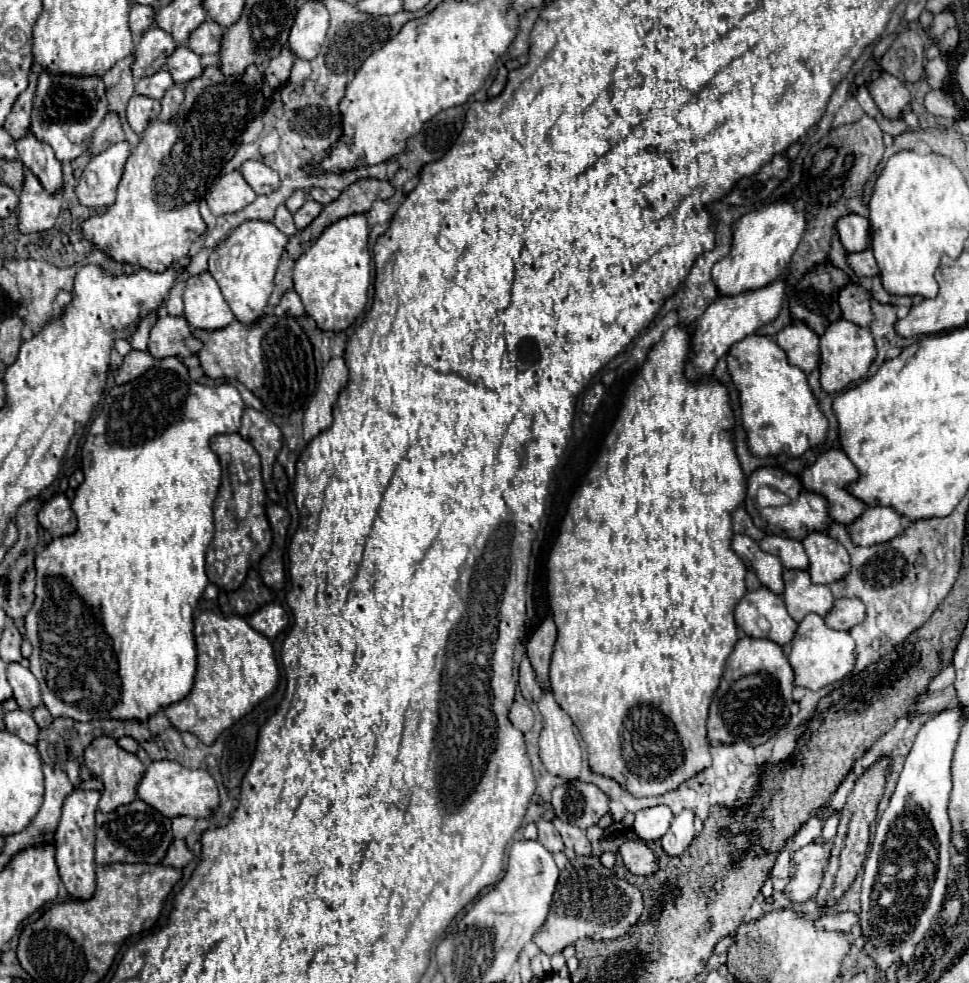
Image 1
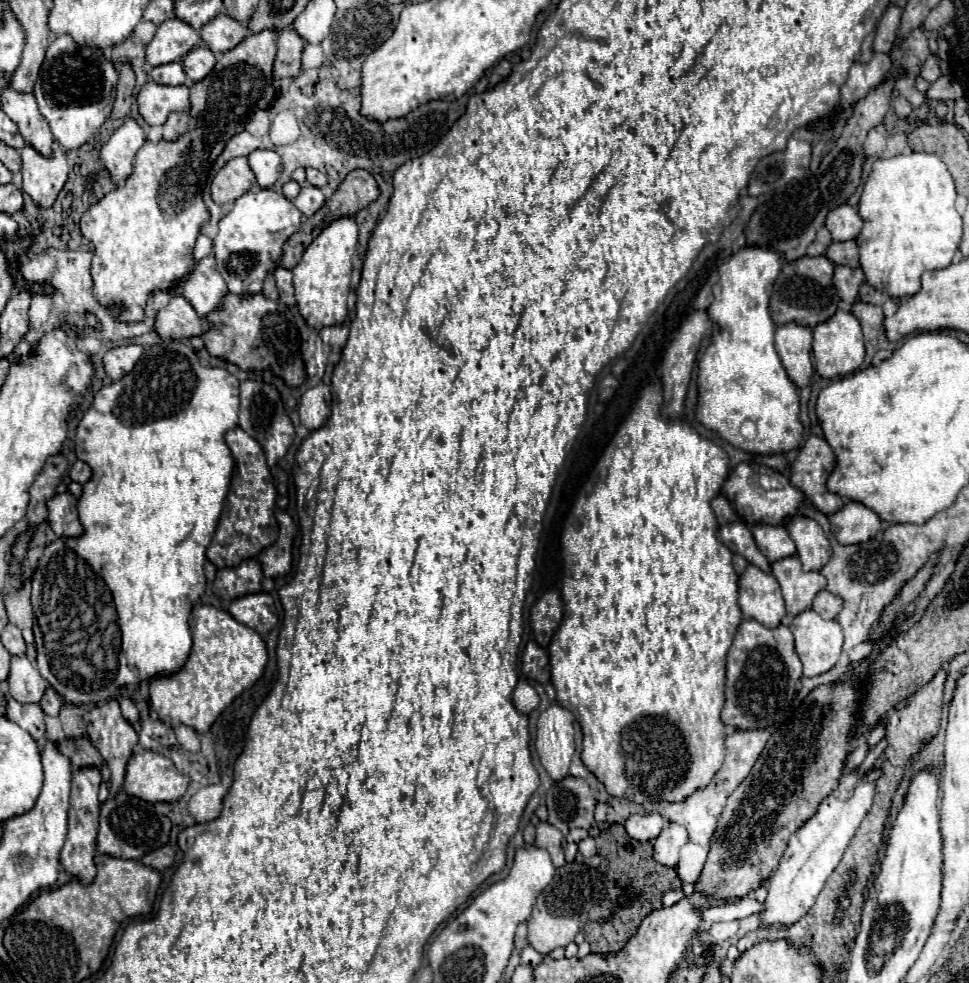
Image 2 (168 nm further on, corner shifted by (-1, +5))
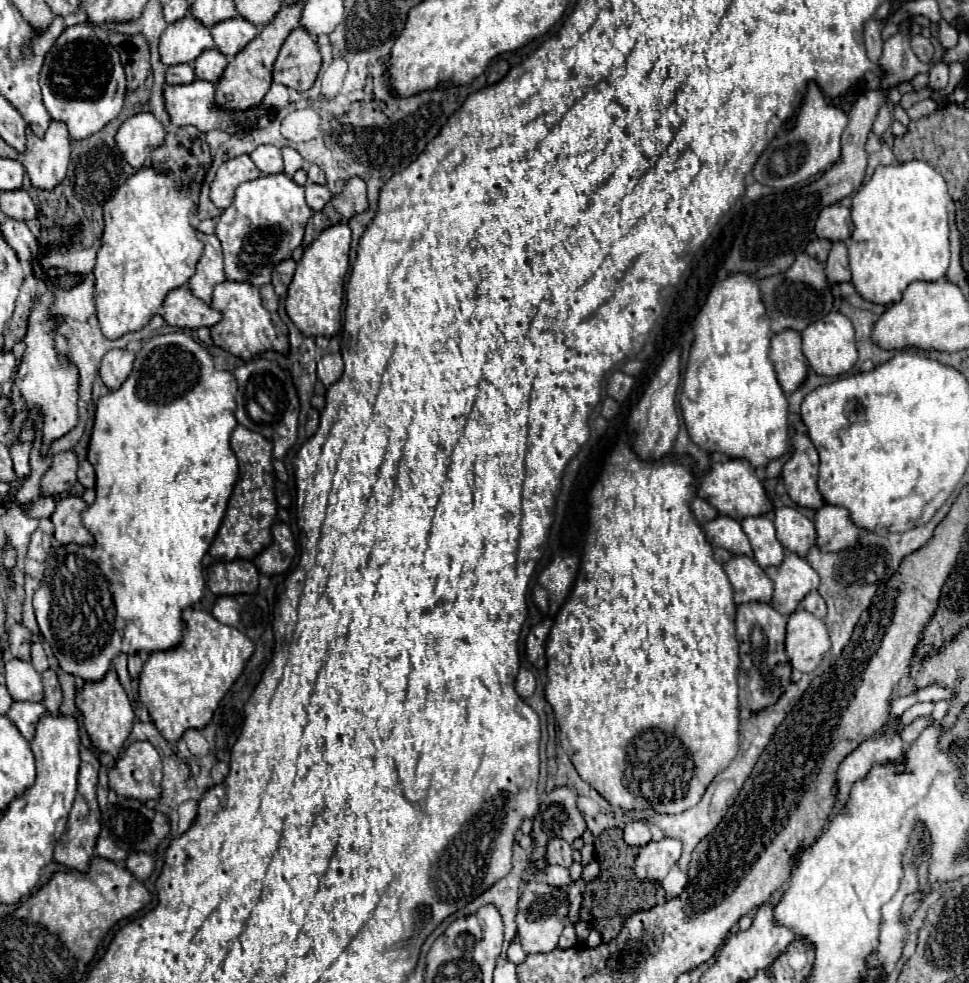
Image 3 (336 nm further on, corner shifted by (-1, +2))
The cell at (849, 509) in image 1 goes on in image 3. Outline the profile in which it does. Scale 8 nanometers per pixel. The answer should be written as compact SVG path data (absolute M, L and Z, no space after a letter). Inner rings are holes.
M790 434L790 444L794 448L790 460L782 468L782 482L788 496L806 508L820 508L822 496L816 488L818 480L818 452L806 434Z

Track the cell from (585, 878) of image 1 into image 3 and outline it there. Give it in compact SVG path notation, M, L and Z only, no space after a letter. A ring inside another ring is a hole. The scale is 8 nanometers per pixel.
M530 880L524 884L522 894L518 898L518 914L516 914L518 934L516 934L516 938L520 940L526 954L552 952L554 948L558 948L558 938L560 938L566 922L568 922L568 900L566 900L566 892L562 888L554 888L554 886L542 884L538 880Z

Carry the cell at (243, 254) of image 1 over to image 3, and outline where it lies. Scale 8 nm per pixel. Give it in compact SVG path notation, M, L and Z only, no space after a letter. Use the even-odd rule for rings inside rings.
M284 172L260 176L256 180L240 184L236 190L236 198L234 198L232 206L226 208L216 222L216 236L222 242L222 250L224 250L226 278L228 280L248 280L250 284L256 284L256 286L268 284L272 278L272 270L282 260L288 260L292 256L292 250L300 246L306 222L312 214L314 212L310 210L310 206L304 200L304 188L300 184L296 184Z

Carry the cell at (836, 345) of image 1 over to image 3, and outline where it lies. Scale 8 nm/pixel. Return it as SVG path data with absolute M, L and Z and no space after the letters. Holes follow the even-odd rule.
M830 312L822 320L810 324L802 332L802 352L804 352L808 364L812 366L812 370L816 374L840 376L840 374L848 372L858 360L858 352L856 352L856 344L854 344L854 332L852 332L852 322L846 316L842 316L840 312Z

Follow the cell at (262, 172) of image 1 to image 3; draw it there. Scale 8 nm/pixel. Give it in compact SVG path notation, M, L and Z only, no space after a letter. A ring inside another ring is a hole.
M258 146L250 158L254 160L254 164L260 168L262 174L272 174L272 172L282 172L284 164L282 164L282 154L276 146Z

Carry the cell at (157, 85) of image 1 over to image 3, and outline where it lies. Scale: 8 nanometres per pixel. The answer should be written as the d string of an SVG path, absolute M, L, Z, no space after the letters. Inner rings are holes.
M192 64L170 66L168 72L166 72L166 80L168 80L168 84L190 84L190 82L196 80L194 66Z

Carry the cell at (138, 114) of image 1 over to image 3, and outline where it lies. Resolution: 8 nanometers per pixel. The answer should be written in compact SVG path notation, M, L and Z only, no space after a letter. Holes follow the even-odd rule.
M194 80L190 84L164 88L166 110L170 114L172 124L176 124L176 126L190 124L190 126L196 126L200 132L222 130L222 132L246 132L248 134L252 130L252 126L258 122L260 106L254 106L248 110L228 110L228 108L222 108L214 102L214 92L216 92L216 84L206 82L206 80Z

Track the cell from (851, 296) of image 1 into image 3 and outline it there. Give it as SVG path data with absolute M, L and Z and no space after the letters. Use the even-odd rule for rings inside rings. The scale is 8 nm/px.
M832 242L828 260L826 260L826 278L830 284L848 282L850 268L848 268L848 250L844 242Z

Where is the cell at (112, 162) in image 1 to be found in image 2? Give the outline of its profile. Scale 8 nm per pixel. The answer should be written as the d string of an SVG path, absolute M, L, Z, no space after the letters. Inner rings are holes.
M126 119L120 129L102 145L100 165L106 169L112 183L120 185L132 173L132 157L144 145L146 135L134 119Z

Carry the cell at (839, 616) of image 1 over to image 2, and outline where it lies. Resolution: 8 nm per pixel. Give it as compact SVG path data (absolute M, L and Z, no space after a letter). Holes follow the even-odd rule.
M824 589L816 595L816 601L814 601L812 609L818 611L818 615L824 617L824 619L836 619L838 613L842 611L842 605L844 605L844 601L838 595L832 595L830 591Z

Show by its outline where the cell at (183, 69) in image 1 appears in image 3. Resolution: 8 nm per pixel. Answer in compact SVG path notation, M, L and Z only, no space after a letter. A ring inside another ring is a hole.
M212 48L208 52L202 52L194 62L196 78L208 80L208 82L218 82L226 64L228 64L228 58L220 50Z

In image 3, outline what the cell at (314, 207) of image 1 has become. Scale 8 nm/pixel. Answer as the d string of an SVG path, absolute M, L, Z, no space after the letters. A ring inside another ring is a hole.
M312 182L306 184L306 200L308 200L308 206L314 212L322 210L326 206L326 202L330 202L330 198L332 198L332 194L330 194L330 190L326 186L312 184Z

